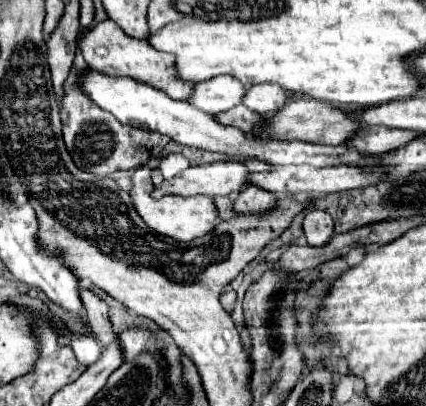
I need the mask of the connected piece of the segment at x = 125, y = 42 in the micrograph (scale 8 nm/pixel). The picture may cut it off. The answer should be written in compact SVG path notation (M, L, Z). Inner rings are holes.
M112 20L98 22L96 28L88 30L80 38L80 50L84 54L84 60L92 70L98 70L100 74L112 74L112 76L128 76L138 82L146 82L154 86L156 90L162 90L174 100L190 100L192 82L182 82L180 78L174 78L174 54L166 54L160 50L154 50L148 40L138 40L138 38L128 38Z

